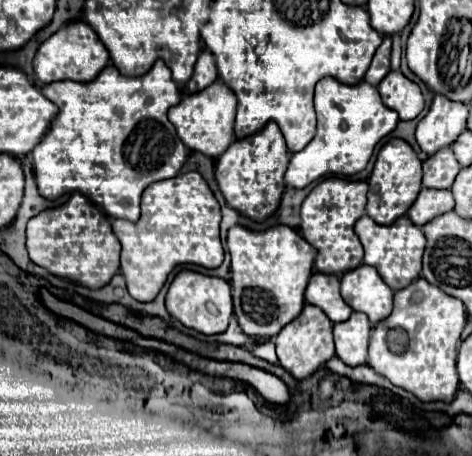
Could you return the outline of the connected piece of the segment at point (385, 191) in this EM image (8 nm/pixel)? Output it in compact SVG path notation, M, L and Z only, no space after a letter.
M400 138L388 140L378 152L374 170L368 180L370 190L368 190L366 214L378 224L388 226L388 224L396 222L396 218L404 216L408 212L408 208L414 204L414 200L422 188L420 182L422 182L422 166L420 166L420 160L418 160L416 152L412 150L412 146Z

